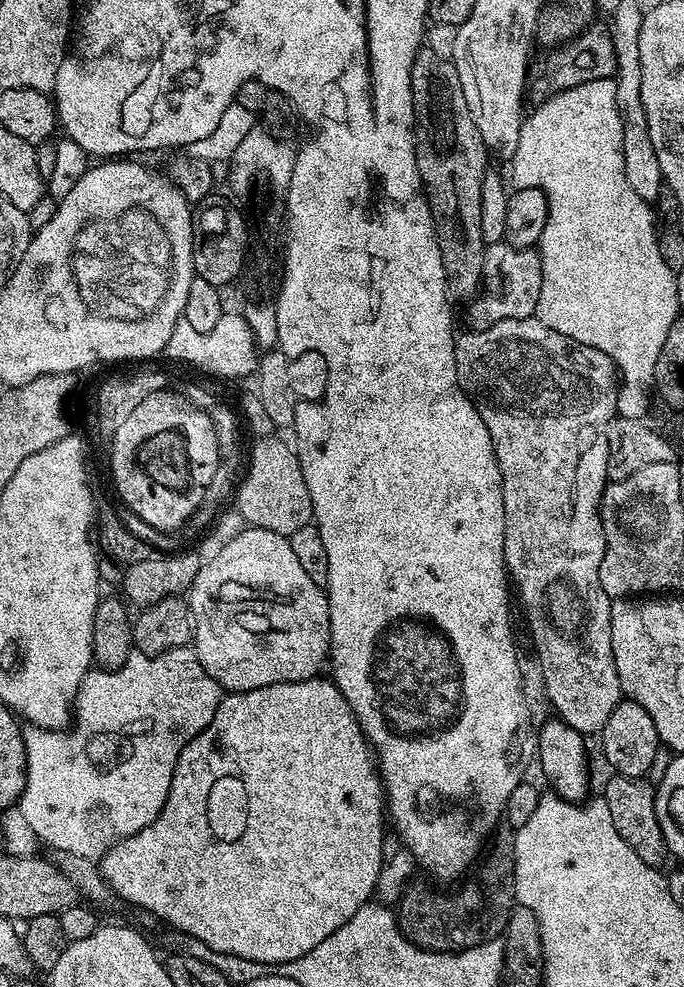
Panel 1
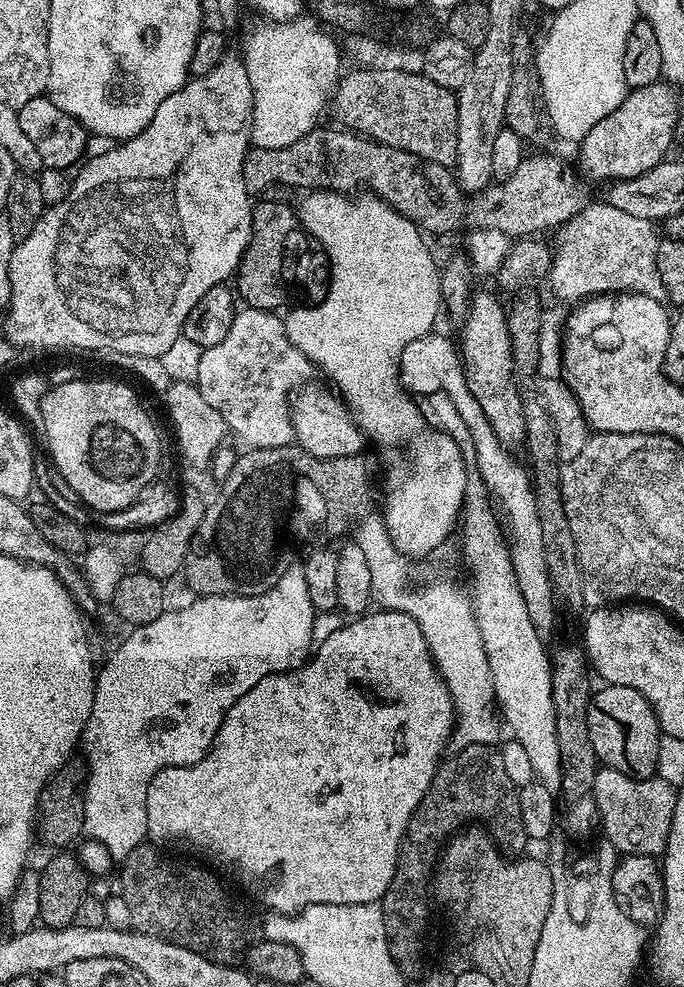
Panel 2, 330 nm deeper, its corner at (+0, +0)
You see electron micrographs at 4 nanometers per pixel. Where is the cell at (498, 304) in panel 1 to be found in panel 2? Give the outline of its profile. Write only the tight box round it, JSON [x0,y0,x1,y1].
[550,202,668,302]

